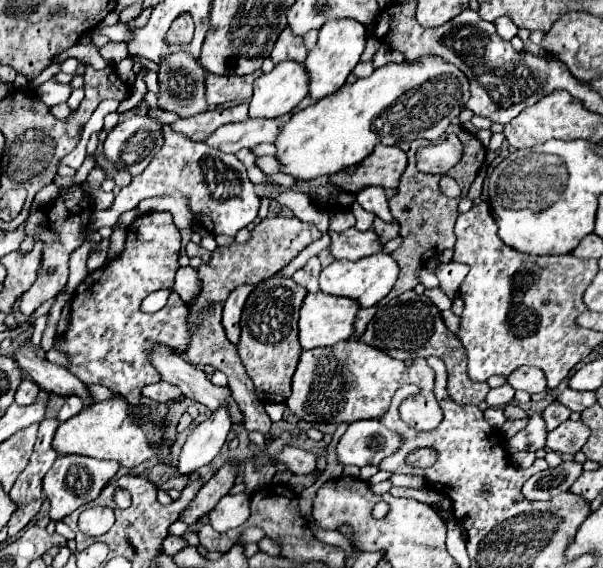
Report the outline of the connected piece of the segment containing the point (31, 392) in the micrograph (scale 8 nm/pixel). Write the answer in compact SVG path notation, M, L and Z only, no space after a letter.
M24 378L24 380L20 382L18 390L16 390L16 404L22 404L22 406L32 404L32 402L36 400L38 392L40 392L40 386L38 386L36 382L32 382L32 380L26 380L26 378Z

